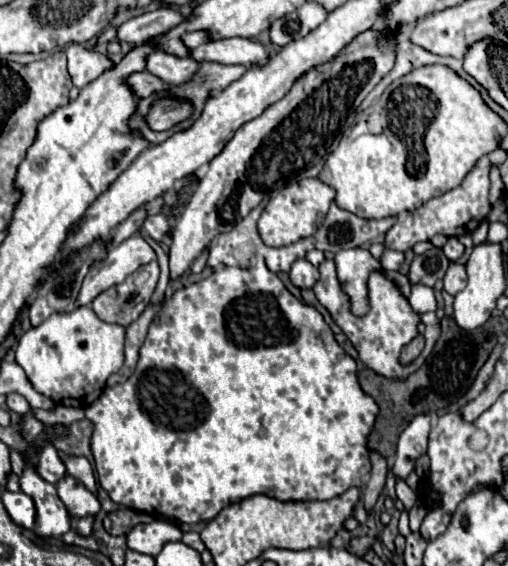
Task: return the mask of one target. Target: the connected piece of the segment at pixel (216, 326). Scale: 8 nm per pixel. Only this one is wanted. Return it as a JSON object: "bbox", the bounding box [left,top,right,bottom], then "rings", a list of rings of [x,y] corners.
{"bbox":[86,262,378,524],"rings":[[[258,262],[252,268],[224,266],[212,272],[206,280],[184,286],[166,300],[160,312],[150,322],[146,340],[140,348],[140,358],[134,374],[114,388],[106,388],[102,396],[92,402],[86,410],[86,418],[92,420],[92,454],[100,486],[108,492],[112,502],[146,512],[152,516],[168,516],[186,524],[210,522],[218,512],[230,504],[242,502],[254,494],[264,494],[280,502],[310,502],[310,500],[330,500],[348,488],[360,488],[362,476],[370,472],[370,450],[368,434],[374,428],[378,416],[378,404],[368,396],[356,376],[356,362],[350,358],[334,340],[330,326],[324,322],[322,314],[298,302],[280,282],[280,278],[266,268],[264,262]]]}

